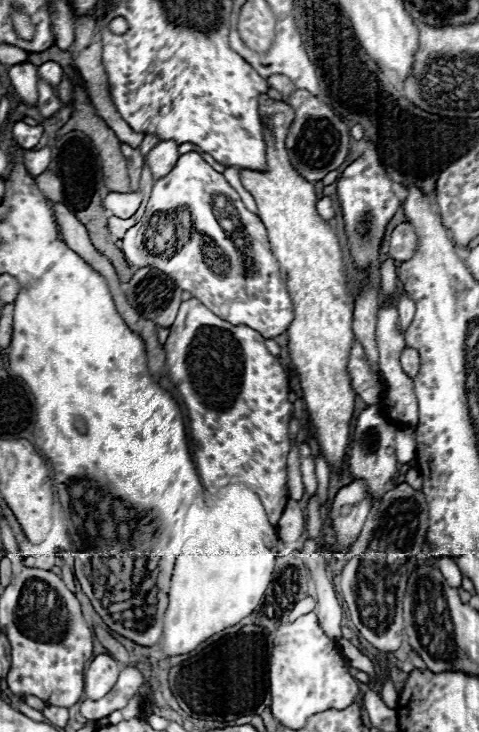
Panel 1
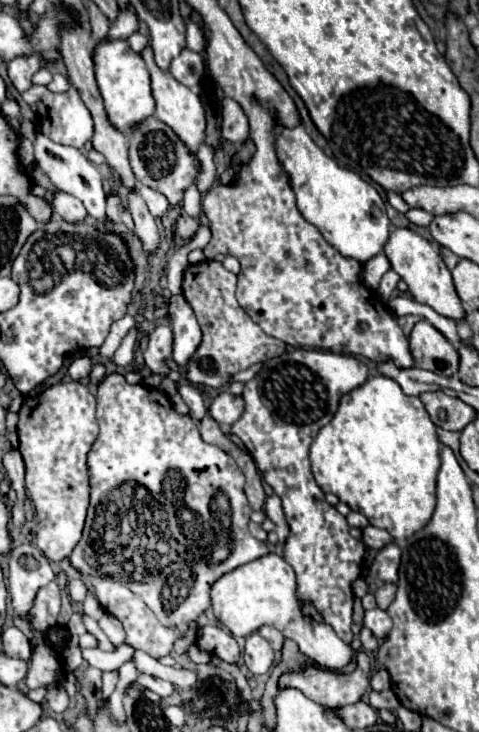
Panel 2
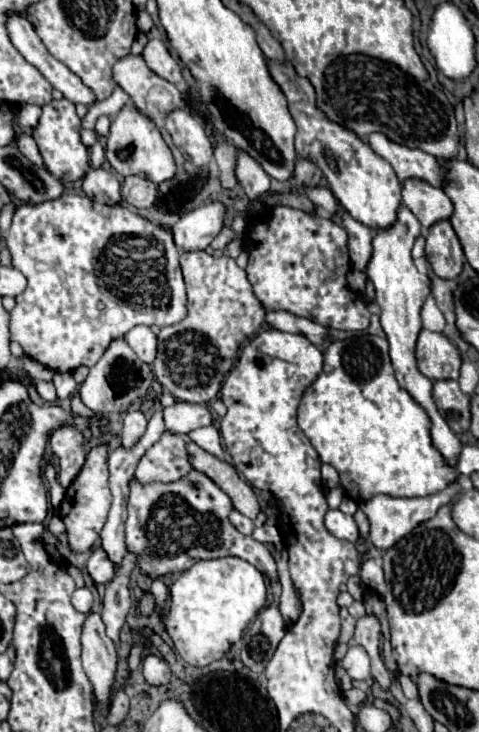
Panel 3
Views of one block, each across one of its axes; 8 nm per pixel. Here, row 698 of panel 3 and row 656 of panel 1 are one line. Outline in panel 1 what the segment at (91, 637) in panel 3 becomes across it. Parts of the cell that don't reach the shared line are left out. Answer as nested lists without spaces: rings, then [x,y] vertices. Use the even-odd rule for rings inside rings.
[[[108,654],[96,656],[84,672],[86,698],[88,700],[104,698],[104,694],[108,694],[108,690],[112,690],[112,686],[116,684],[120,670],[122,668],[116,664],[116,660],[112,656],[108,656]]]

